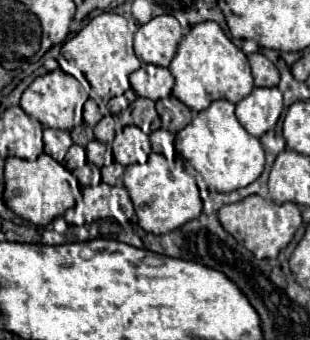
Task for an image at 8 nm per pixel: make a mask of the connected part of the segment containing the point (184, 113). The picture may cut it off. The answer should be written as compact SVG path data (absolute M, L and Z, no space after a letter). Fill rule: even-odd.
M169 96L165 100L157 100L157 112L163 122L161 128L165 128L173 134L179 132L181 128L185 128L193 118L193 112L175 96Z

